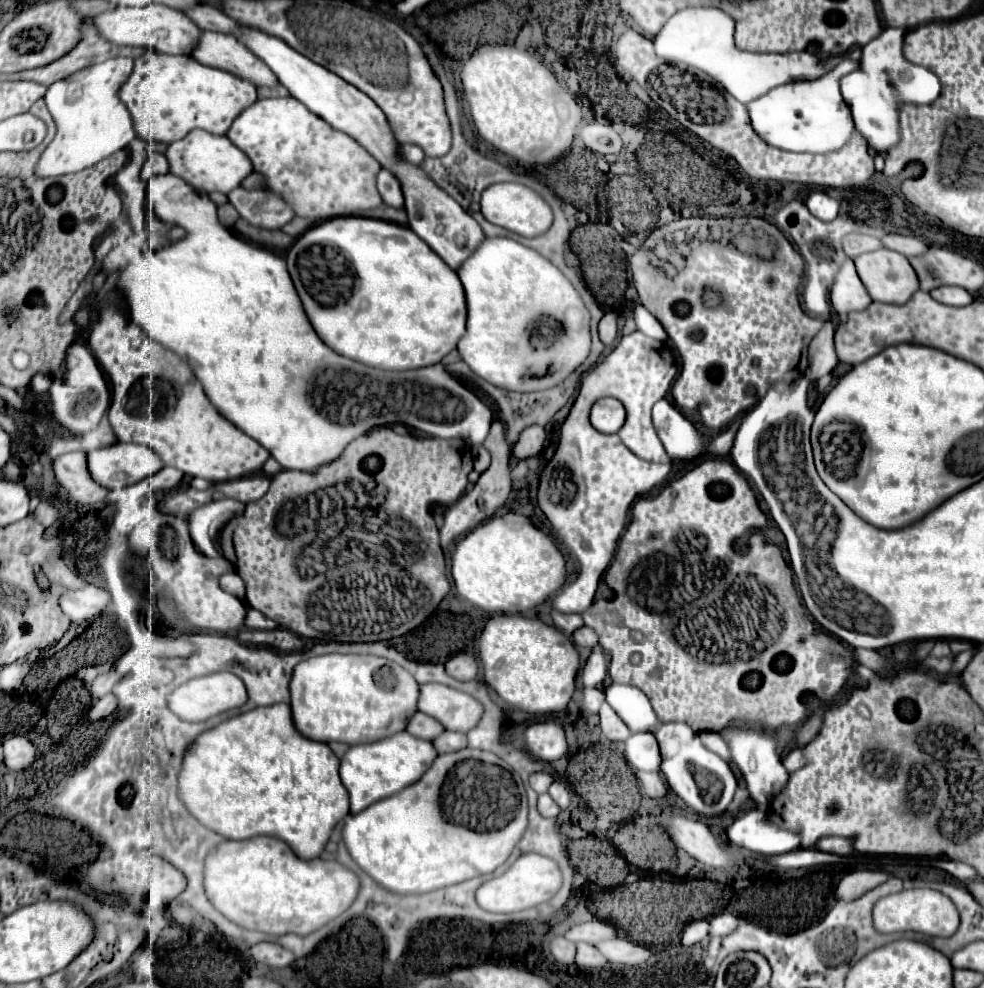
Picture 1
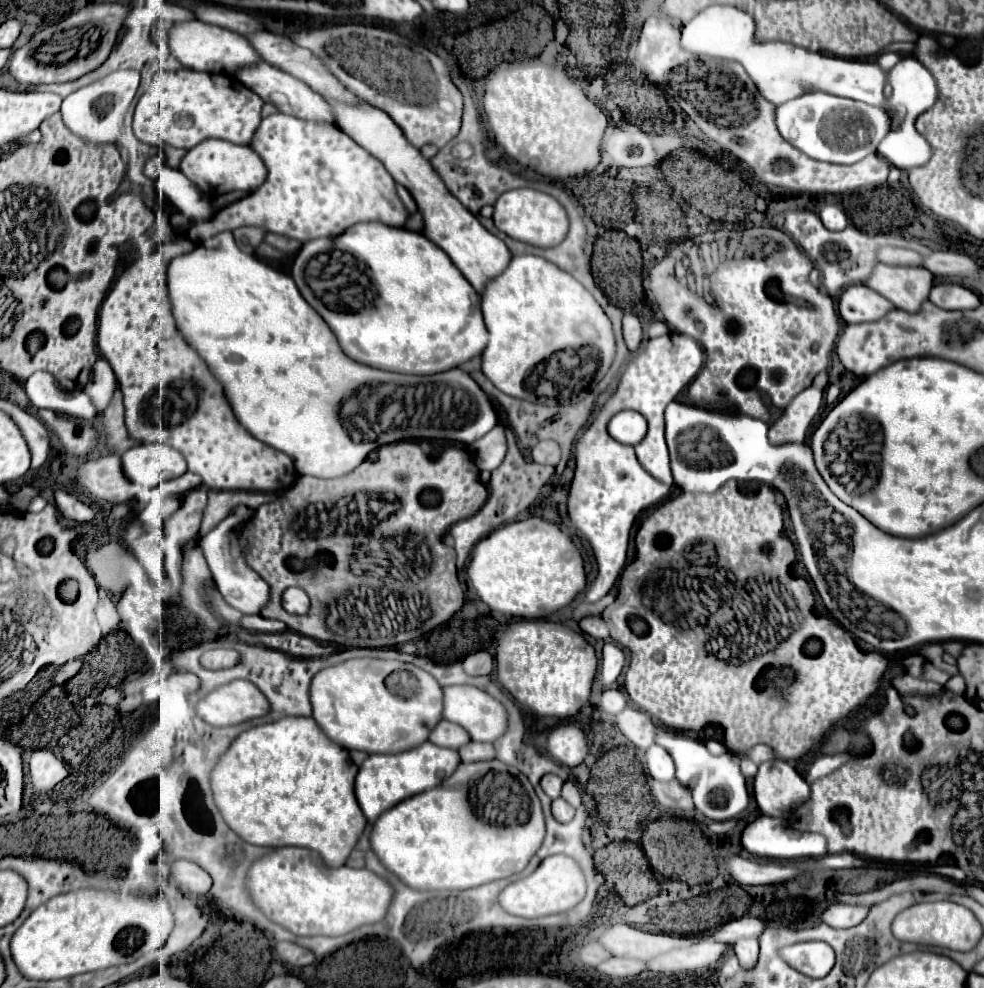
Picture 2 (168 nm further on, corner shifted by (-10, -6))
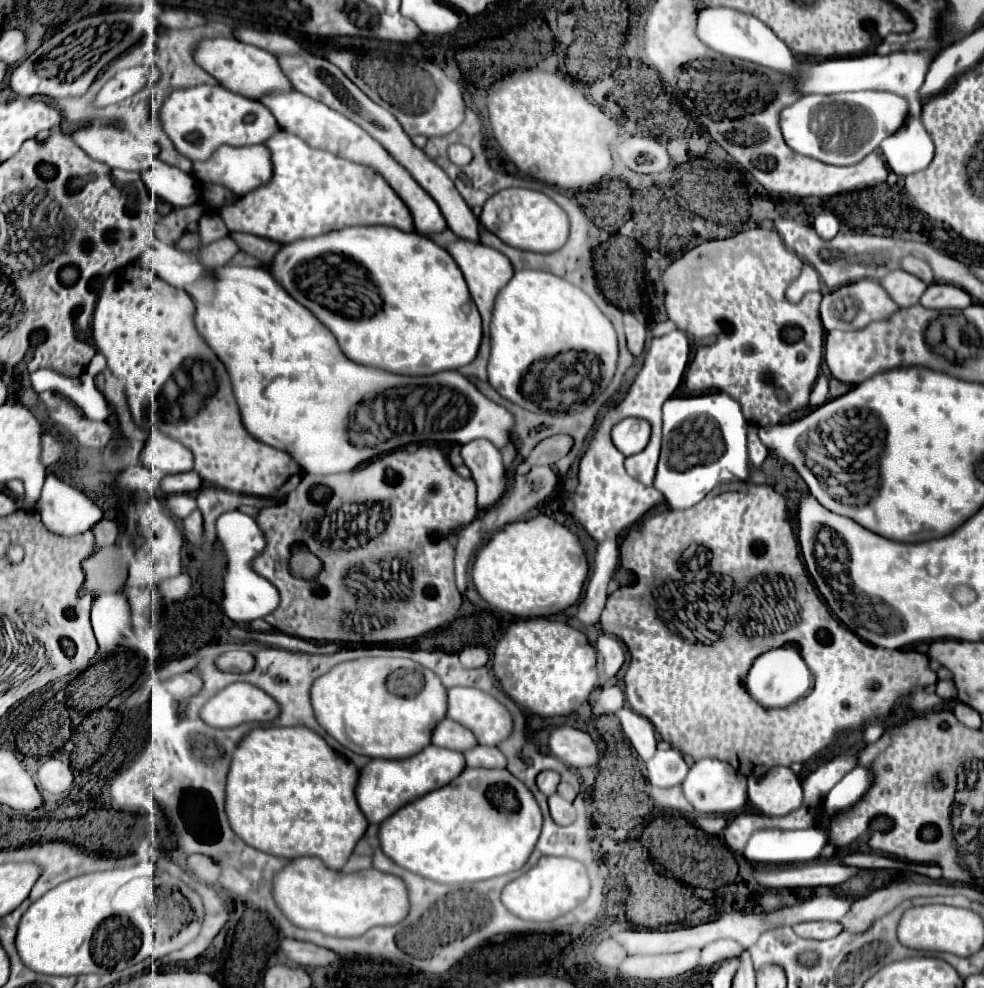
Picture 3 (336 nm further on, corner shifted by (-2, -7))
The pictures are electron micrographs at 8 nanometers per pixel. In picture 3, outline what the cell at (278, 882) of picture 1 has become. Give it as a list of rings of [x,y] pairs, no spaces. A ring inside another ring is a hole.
[[[295,858],[273,880],[273,896],[283,914],[299,928],[317,930],[329,936],[355,938],[375,926],[395,926],[409,914],[407,886],[399,876],[361,870],[343,874],[329,870],[319,858]]]

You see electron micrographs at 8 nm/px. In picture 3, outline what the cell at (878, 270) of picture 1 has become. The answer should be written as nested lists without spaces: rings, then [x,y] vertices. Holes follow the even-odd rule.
[[[893,270],[881,280],[881,286],[887,290],[887,294],[901,306],[909,308],[919,304],[921,294],[927,290],[927,284],[919,280],[917,276],[905,272],[905,270]]]

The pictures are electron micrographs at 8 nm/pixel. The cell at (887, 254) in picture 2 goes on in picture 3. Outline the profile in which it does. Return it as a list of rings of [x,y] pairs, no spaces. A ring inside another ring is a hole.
[[[907,256],[907,258],[903,258],[903,260],[901,260],[901,268],[903,268],[905,272],[909,272],[909,274],[913,274],[913,276],[921,278],[927,286],[931,286],[931,284],[935,282],[931,266],[929,266],[927,262],[923,262],[923,260],[919,260],[919,258],[915,258],[915,256]]]

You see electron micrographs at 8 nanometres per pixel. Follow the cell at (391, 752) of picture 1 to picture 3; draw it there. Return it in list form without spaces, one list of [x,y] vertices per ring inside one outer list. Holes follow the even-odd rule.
[[[429,744],[419,754],[405,758],[405,760],[371,760],[363,770],[357,784],[357,802],[371,824],[381,824],[385,818],[395,814],[401,806],[409,804],[411,800],[421,798],[429,790],[437,790],[449,784],[453,778],[461,774],[465,768],[465,758],[461,752],[437,748]]]

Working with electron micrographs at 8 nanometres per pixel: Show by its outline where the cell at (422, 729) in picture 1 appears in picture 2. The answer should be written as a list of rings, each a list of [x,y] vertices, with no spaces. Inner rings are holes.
[[[439,721],[439,725],[431,731],[429,741],[439,745],[439,747],[449,747],[449,749],[459,749],[469,741],[469,735],[465,729],[461,729],[455,723],[449,721]]]

